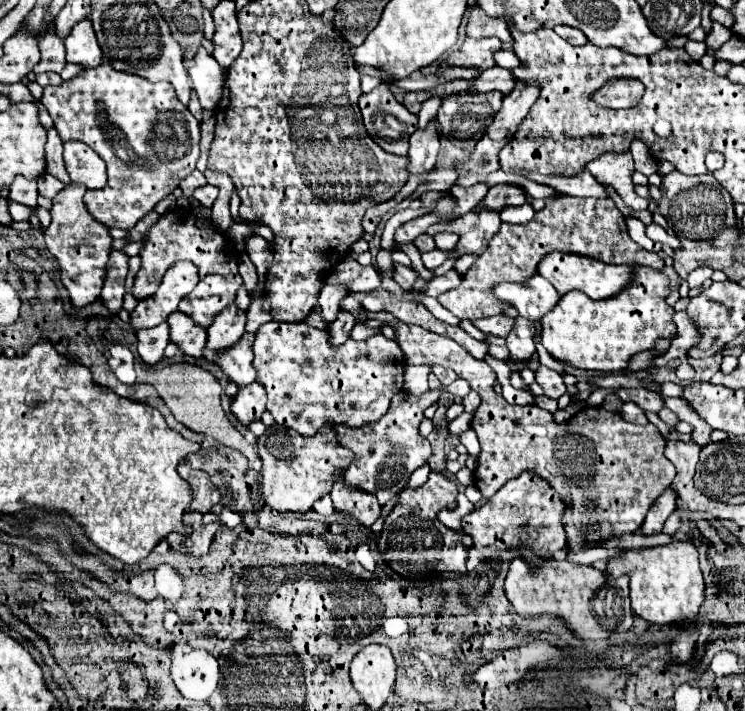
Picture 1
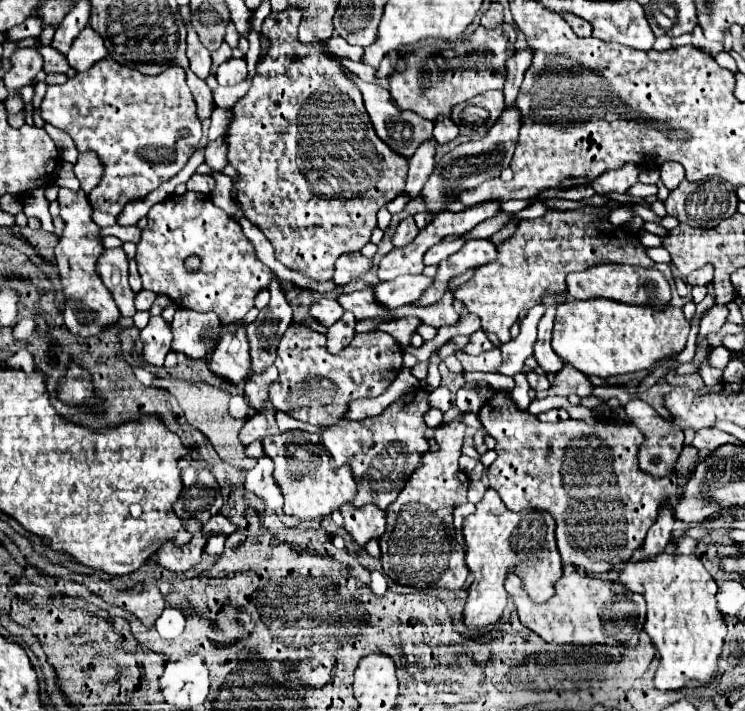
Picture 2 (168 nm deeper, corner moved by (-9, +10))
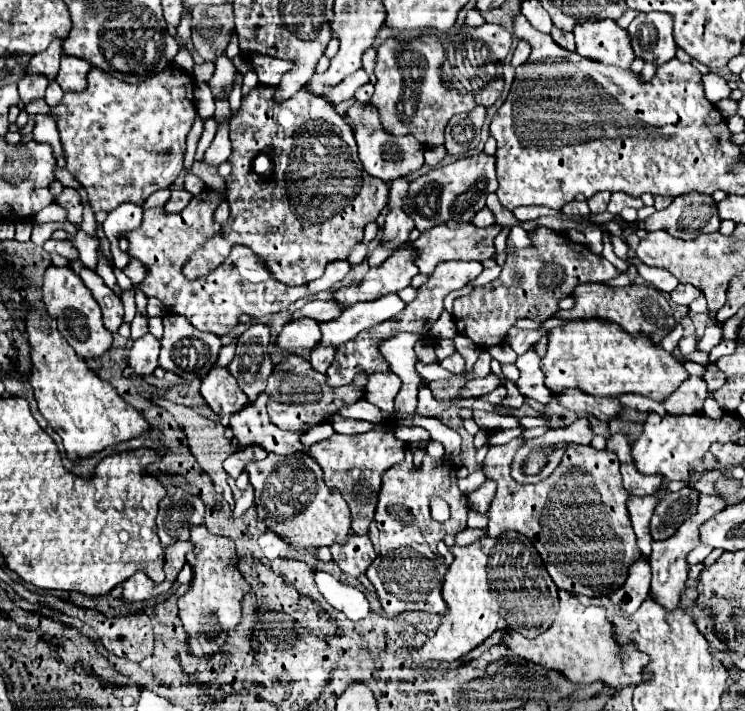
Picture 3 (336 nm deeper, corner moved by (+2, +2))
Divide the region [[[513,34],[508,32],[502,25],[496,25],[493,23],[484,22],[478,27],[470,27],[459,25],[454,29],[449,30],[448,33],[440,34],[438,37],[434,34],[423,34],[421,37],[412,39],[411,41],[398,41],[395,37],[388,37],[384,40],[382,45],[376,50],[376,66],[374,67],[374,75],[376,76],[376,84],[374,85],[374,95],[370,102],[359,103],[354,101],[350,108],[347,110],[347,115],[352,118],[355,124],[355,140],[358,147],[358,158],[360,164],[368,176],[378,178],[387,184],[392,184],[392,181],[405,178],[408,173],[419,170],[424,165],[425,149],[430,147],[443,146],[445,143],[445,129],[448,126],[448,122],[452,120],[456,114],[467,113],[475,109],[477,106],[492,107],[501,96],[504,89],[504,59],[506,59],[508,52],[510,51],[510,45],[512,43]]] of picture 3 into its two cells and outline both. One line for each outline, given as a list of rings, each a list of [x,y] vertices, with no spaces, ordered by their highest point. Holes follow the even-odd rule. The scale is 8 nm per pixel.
[[[484,22],[478,27],[470,27],[459,25],[454,29],[449,30],[448,33],[440,34],[438,37],[434,34],[423,34],[421,37],[412,39],[411,41],[398,41],[395,37],[388,37],[384,40],[382,45],[376,50],[376,66],[374,67],[374,75],[376,76],[376,84],[374,85],[374,95],[370,99],[369,106],[375,108],[378,111],[380,118],[380,124],[385,129],[386,133],[397,136],[412,135],[418,142],[422,144],[425,149],[430,147],[443,146],[445,143],[445,129],[448,126],[448,122],[452,120],[456,114],[467,113],[475,109],[477,106],[492,107],[501,96],[504,89],[504,59],[506,59],[508,52],[510,51],[510,45],[512,43],[513,34],[508,32],[502,25],[496,25],[493,23]]]
[[[354,101],[347,110],[347,115],[355,124],[355,140],[358,147],[360,164],[368,176],[378,178],[387,184],[405,178],[408,173],[419,170],[424,165],[425,148],[412,135],[397,136],[386,133],[380,124],[378,111],[371,108],[369,103]]]

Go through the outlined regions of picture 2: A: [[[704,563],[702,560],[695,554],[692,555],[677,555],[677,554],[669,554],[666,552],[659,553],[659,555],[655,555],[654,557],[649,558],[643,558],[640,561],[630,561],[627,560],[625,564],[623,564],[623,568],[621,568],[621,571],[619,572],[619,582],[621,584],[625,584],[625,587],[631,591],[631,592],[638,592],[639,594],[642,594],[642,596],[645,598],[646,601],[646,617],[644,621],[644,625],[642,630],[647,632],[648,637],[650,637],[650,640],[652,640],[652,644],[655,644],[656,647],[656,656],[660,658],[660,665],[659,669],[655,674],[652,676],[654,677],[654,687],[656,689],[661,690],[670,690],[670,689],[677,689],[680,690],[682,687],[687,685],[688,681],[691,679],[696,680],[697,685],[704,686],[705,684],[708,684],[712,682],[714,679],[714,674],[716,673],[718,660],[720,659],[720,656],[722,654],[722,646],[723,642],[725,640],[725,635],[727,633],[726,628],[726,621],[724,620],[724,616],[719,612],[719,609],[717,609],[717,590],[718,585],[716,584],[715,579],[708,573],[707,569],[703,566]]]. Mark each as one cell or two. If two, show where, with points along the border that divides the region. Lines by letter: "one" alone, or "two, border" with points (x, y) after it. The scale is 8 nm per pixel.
A: one

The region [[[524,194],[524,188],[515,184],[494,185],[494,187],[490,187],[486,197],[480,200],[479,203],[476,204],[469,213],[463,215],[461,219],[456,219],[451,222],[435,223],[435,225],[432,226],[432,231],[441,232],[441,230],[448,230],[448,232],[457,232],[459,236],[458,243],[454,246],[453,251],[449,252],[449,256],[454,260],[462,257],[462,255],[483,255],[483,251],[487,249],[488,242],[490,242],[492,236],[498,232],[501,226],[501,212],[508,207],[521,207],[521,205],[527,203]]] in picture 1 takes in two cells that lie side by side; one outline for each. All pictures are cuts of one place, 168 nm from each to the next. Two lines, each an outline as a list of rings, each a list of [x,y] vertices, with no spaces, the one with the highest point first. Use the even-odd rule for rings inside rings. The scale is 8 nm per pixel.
[[[515,184],[494,185],[494,187],[490,187],[486,197],[471,210],[475,214],[482,210],[495,211],[495,214],[501,214],[508,207],[521,207],[527,203],[524,194],[524,188]]]
[[[471,210],[461,219],[435,223],[432,226],[432,231],[448,230],[448,232],[457,232],[458,243],[454,246],[453,251],[449,252],[449,256],[457,260],[462,255],[483,255],[488,242],[498,232],[501,223],[500,214],[495,214],[495,211],[482,210],[475,214]]]

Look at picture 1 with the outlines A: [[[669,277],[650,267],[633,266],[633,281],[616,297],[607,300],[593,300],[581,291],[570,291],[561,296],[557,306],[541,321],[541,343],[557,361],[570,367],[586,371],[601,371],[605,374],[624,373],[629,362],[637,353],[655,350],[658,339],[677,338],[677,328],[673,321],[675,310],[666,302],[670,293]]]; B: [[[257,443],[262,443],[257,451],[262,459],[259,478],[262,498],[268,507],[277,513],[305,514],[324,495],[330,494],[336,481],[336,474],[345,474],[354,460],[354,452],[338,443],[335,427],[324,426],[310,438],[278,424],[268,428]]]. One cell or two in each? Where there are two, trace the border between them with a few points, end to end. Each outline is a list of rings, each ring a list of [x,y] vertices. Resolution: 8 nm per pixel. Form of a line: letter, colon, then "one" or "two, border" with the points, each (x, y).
A: one
B: one

